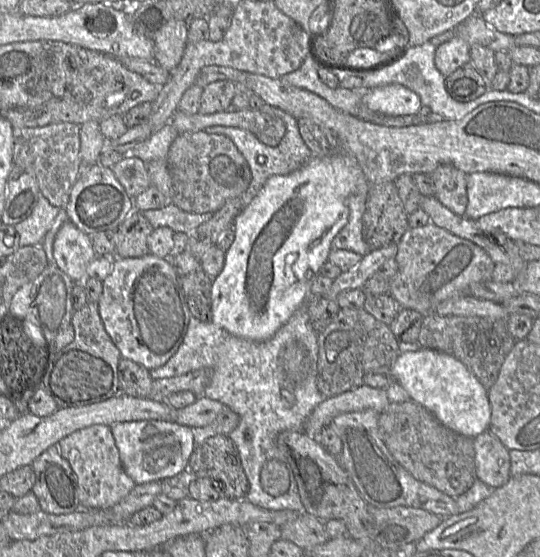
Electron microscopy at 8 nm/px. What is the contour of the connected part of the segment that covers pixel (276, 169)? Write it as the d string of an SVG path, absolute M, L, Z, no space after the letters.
M266 103L260 109L260 111L281 118L286 125L286 133L279 145L276 147L270 147L262 143L253 133L245 129L228 126L210 126L204 130L208 134L225 135L230 138L236 145L240 153L244 156L250 167L252 179L248 189L241 195L242 209L247 206L258 194L258 192L264 186L265 182L269 177L273 175L290 174L298 170L313 157L311 151L305 145L300 135L298 121L295 117L277 107L271 106Z

